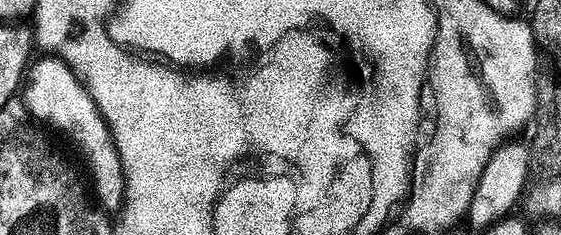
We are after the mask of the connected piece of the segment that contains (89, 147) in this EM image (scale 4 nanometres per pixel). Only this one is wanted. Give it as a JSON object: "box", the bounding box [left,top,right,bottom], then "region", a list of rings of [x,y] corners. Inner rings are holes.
{"box":[23,57,125,213],"region":[[[41,57],[28,68],[23,80],[23,102],[34,120],[46,119],[57,131],[62,131],[67,138],[85,154],[89,162],[89,171],[93,174],[91,191],[96,202],[106,212],[113,213],[121,206],[125,197],[125,178],[115,141],[105,124],[105,118],[99,113],[95,101],[87,93],[85,86],[77,80],[77,74],[63,60],[56,57]],[[37,63],[37,64],[36,64]],[[25,91],[25,95],[24,95]]]}

